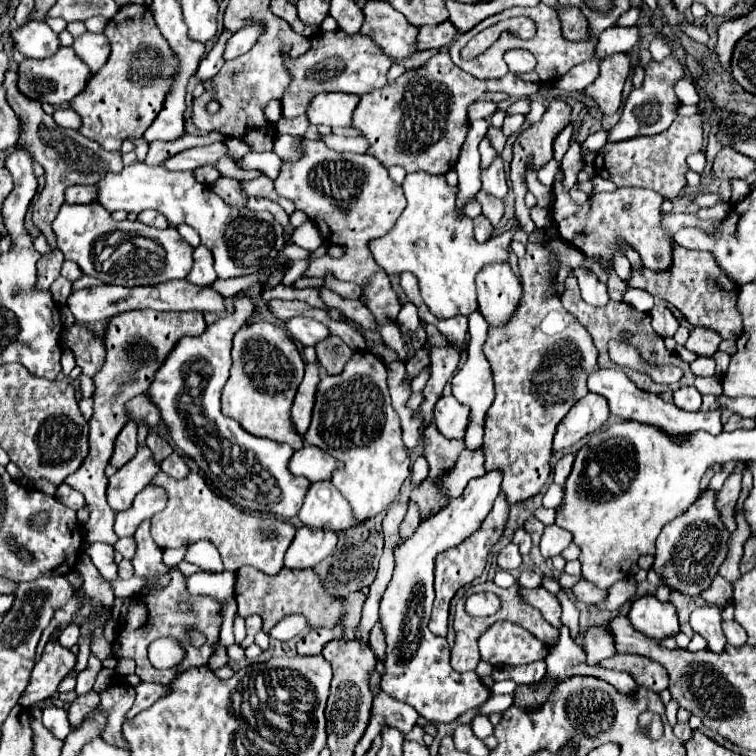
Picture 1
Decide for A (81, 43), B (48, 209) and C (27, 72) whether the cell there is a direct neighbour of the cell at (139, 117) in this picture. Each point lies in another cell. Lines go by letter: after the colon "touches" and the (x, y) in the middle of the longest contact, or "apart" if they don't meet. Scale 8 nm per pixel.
A: touches (109, 52)
B: touches (97, 142)
C: touches (82, 91)

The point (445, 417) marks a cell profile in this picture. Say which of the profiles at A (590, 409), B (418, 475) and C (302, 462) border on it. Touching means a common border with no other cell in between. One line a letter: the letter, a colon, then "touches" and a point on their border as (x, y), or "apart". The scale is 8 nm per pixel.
A: apart
B: apart
C: apart

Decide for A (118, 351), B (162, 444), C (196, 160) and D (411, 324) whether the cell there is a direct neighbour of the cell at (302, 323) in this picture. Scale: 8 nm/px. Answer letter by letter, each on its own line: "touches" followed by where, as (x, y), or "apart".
A: apart
B: apart
C: apart
D: apart

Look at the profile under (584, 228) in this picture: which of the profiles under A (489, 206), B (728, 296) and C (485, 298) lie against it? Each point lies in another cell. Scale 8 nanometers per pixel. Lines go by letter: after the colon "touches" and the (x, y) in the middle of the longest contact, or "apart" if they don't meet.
A: apart
B: touches (671, 263)
C: apart

